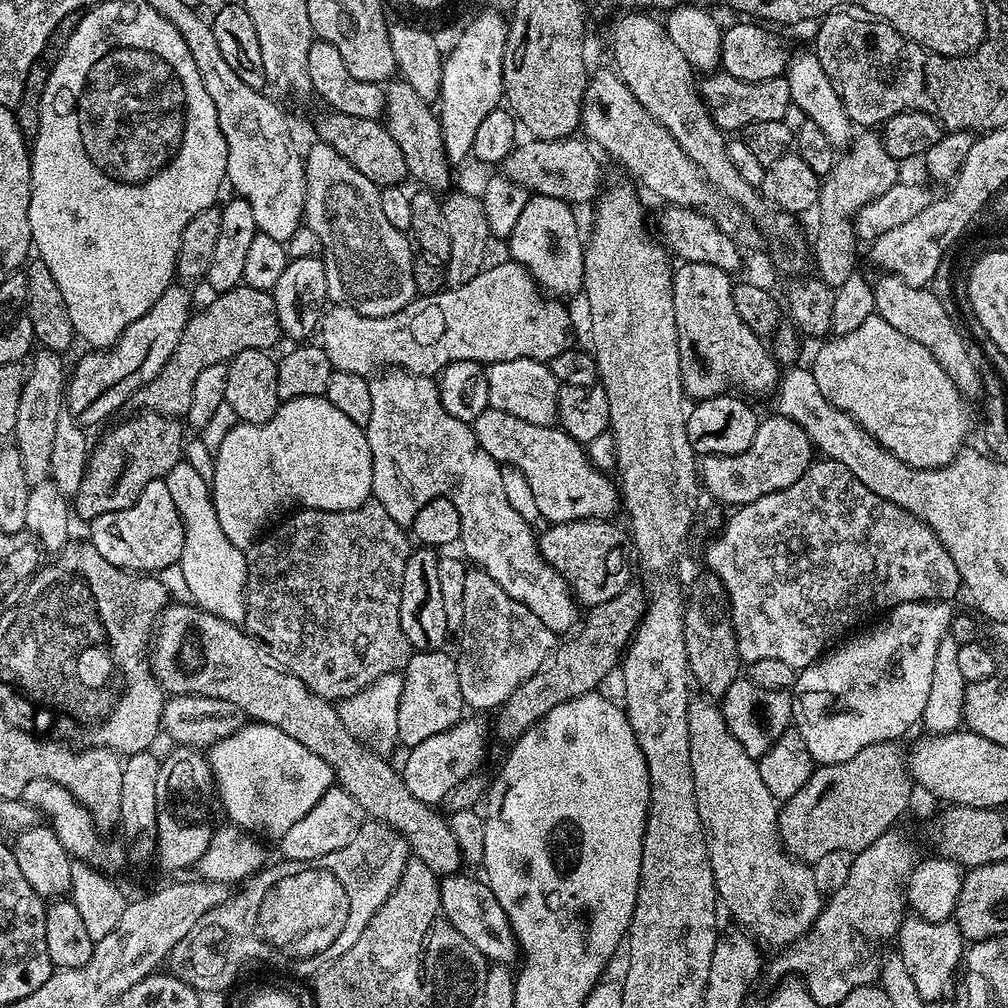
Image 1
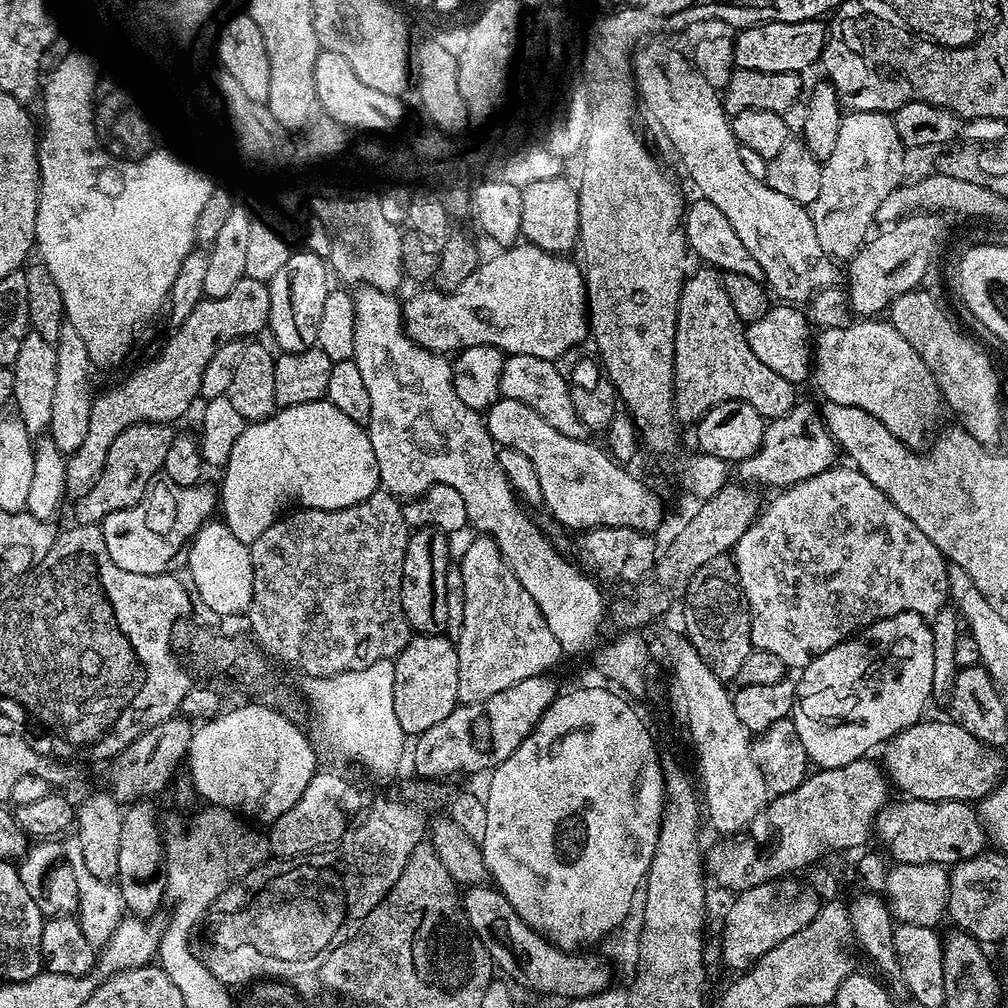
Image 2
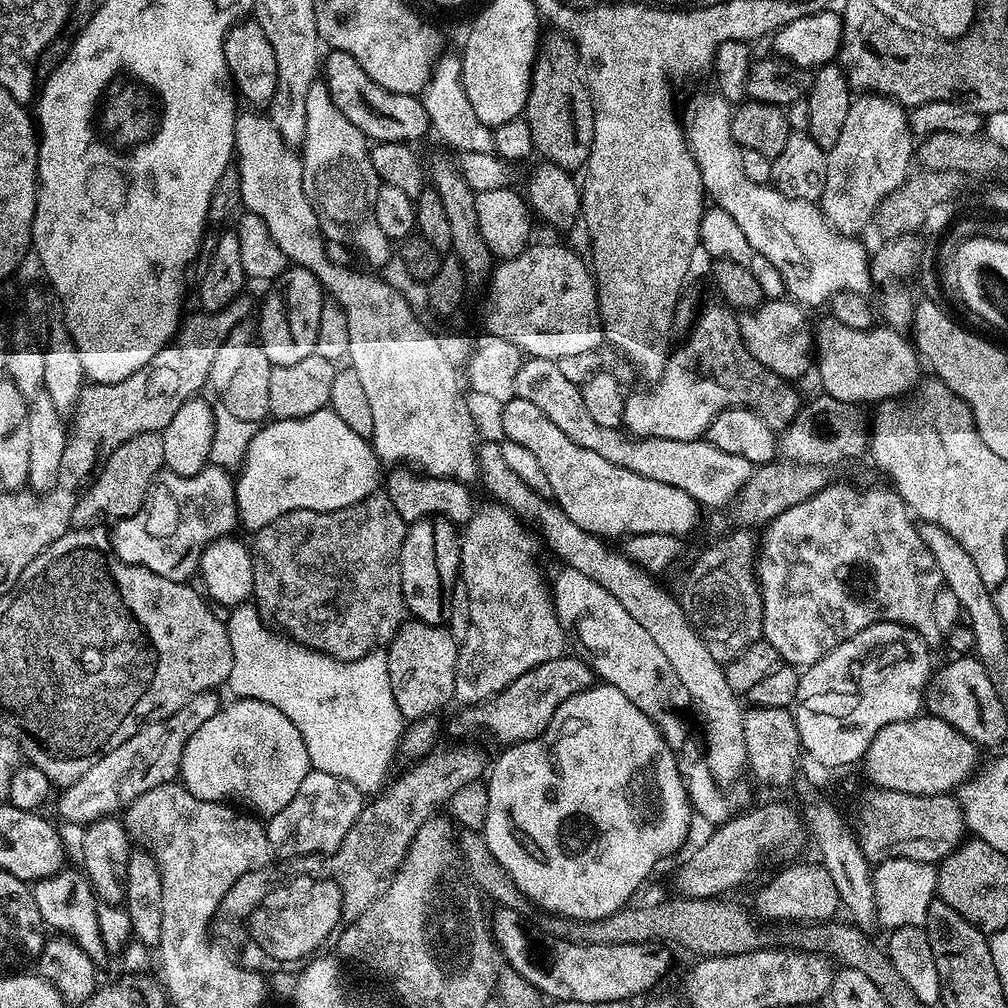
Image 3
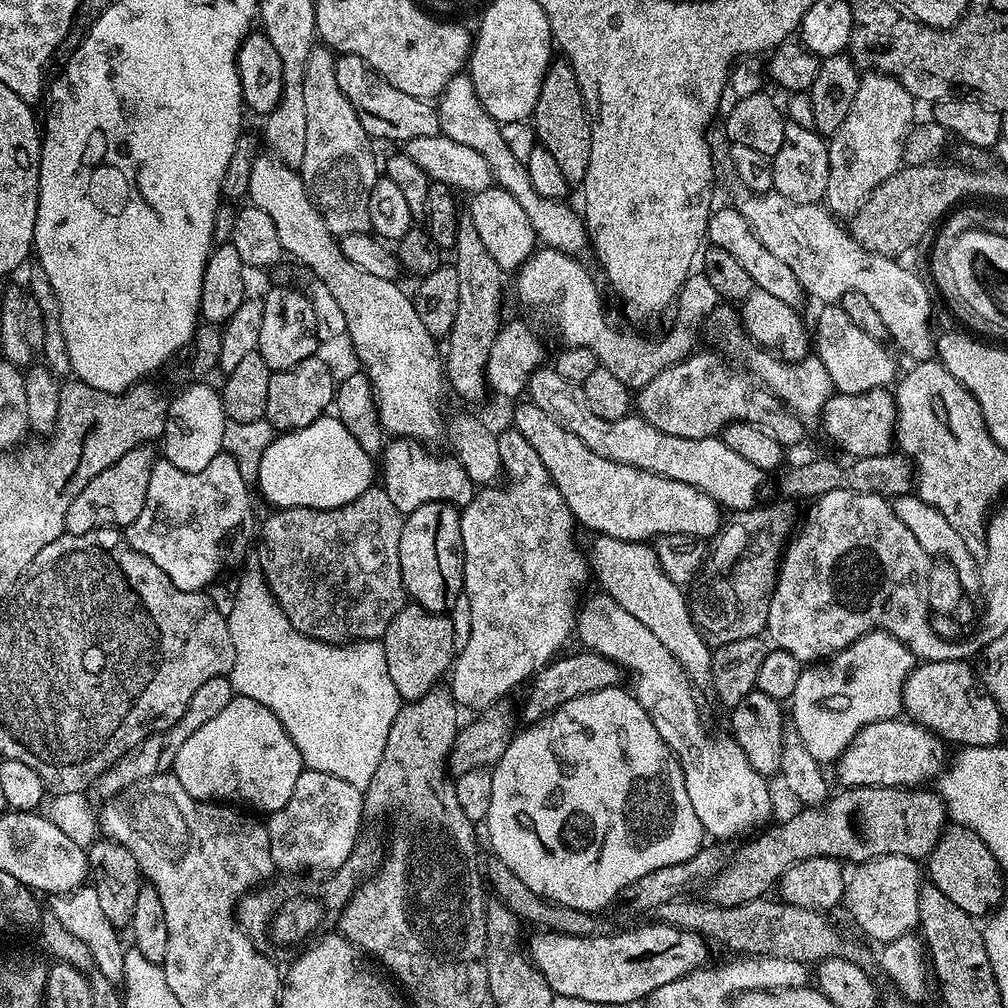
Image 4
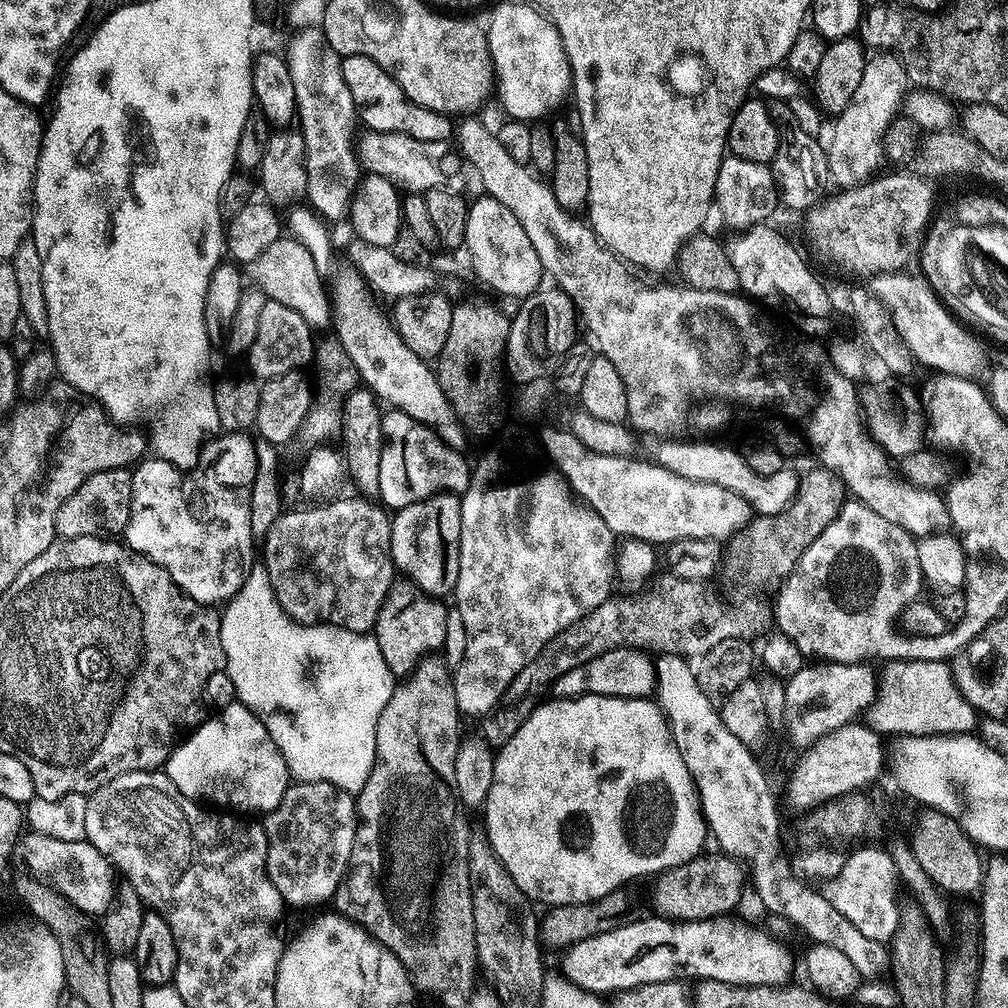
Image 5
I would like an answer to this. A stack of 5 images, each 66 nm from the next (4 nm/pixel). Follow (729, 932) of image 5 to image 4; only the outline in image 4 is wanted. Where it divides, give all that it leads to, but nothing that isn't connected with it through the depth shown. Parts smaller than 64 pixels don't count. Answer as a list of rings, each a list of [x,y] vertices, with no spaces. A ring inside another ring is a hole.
[[[663,922],[655,923],[632,928],[629,932],[613,931],[598,936],[567,936],[561,932],[540,930],[529,944],[527,941],[526,951],[532,965],[542,974],[542,978],[546,978],[550,990],[556,996],[578,998],[582,1002],[598,1002],[602,1006],[632,1004],[635,1000],[643,1001],[651,992],[658,990],[658,986],[666,986],[666,982],[674,982],[709,963],[710,944],[704,937],[697,932],[685,932],[683,928],[675,928]]]

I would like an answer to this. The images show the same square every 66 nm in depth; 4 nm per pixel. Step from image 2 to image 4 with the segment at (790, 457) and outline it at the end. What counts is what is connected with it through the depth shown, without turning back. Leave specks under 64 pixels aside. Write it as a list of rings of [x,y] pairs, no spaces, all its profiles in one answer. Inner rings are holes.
[[[885,387],[856,395],[833,393],[822,403],[819,420],[823,432],[855,459],[891,453],[894,444],[895,403],[893,393]]]

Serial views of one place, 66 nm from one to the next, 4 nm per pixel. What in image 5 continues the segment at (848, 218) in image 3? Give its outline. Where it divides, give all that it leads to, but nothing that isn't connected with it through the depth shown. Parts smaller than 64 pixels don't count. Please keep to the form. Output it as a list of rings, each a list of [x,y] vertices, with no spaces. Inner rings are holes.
[[[880,50],[865,59],[858,90],[854,90],[850,106],[846,106],[846,110],[835,117],[832,137],[826,140],[828,179],[833,185],[837,184],[837,189],[854,188],[865,180],[873,179],[877,171],[875,168],[885,163],[885,136],[888,127],[897,119],[898,109],[909,88],[908,72],[895,52]]]

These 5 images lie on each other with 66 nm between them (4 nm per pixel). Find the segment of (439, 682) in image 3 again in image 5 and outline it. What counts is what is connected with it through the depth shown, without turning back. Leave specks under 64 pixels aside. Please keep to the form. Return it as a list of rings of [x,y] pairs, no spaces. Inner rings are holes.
[[[400,578],[393,583],[386,602],[376,619],[374,635],[392,675],[407,678],[426,656],[439,653],[444,647],[446,622],[450,611],[443,599],[430,595],[411,579]]]

